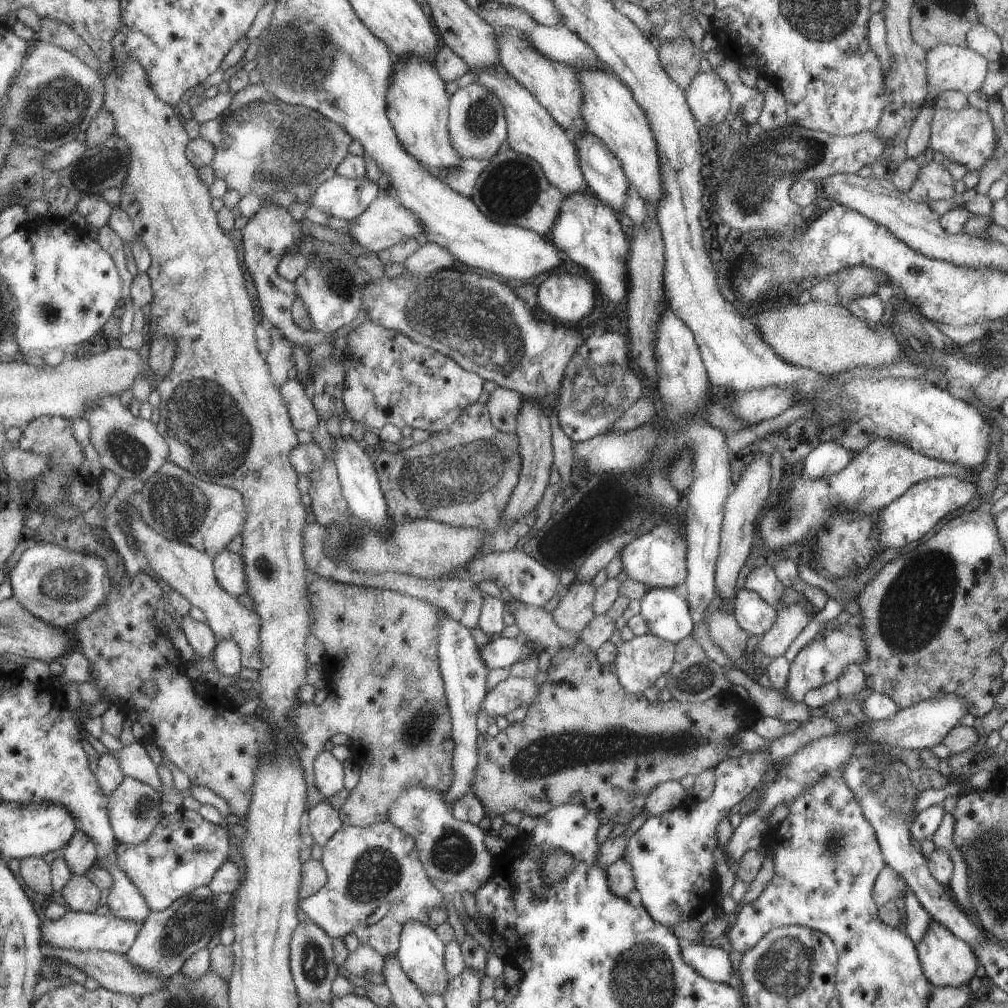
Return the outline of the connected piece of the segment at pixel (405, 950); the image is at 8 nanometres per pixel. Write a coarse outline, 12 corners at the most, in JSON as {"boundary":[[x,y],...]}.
{"boundary":[[410,921],[396,955],[424,995],[443,997],[445,945],[435,929]]}

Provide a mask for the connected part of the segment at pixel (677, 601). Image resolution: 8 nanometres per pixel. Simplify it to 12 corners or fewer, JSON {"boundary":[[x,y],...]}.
{"boundary":[[652,587],[641,600],[649,632],[676,644],[694,616],[675,587]]}

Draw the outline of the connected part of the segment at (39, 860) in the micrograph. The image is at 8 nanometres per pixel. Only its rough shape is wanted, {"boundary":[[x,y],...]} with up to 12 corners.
{"boundary":[[43,857],[21,861],[28,887],[54,894],[53,864]]}

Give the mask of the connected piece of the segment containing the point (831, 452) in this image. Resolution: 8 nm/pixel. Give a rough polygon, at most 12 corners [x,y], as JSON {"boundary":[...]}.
{"boundary":[[834,441],[815,446],[799,470],[815,481],[840,472],[854,452]]}

